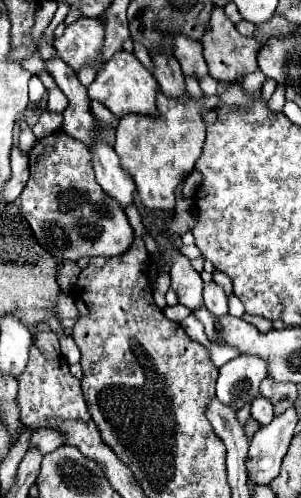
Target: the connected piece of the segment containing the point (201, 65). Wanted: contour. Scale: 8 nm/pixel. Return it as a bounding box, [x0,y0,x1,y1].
[173,33,207,77]

